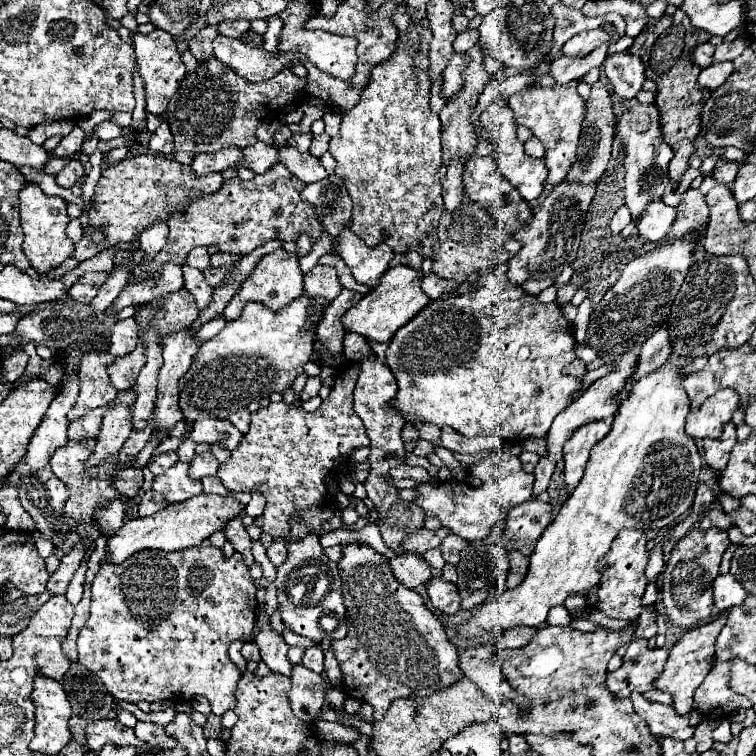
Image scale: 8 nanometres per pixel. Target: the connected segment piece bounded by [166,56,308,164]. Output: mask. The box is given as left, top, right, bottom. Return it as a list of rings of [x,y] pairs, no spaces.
[[[210,56],[206,62],[200,62],[196,72],[186,74],[186,78],[180,82],[180,88],[168,102],[166,110],[166,122],[170,126],[170,132],[174,136],[174,160],[180,164],[192,164],[194,156],[200,152],[216,152],[230,146],[246,148],[248,144],[256,142],[256,128],[262,120],[276,116],[276,112],[286,112],[286,108],[296,104],[296,94],[306,88],[308,80],[298,78],[292,70],[282,70],[274,78],[266,82],[248,82],[240,78],[232,68],[226,68],[220,60]]]

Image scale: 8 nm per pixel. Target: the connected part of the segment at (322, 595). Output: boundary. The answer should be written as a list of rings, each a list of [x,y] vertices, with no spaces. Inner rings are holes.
[[[308,534],[304,540],[292,542],[288,546],[288,558],[284,564],[280,564],[276,574],[276,590],[278,590],[278,608],[280,608],[280,618],[286,624],[288,630],[292,630],[298,636],[306,636],[314,642],[322,642],[324,638],[344,638],[346,636],[346,608],[342,604],[342,592],[340,592],[340,578],[338,578],[338,566],[336,562],[328,560],[322,552],[320,538]],[[322,616],[334,616],[336,618],[336,628],[334,632],[326,632],[320,626]]]

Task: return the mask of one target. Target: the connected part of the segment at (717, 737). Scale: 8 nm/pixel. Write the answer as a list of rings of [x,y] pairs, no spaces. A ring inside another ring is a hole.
[[[729,717],[721,718],[719,726],[713,731],[712,738],[715,742],[728,743],[732,740],[733,735],[730,731],[731,721]]]

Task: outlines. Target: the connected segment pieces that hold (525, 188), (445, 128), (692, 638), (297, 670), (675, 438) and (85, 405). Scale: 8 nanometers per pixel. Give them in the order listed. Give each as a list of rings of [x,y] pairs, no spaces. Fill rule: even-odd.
[[[498,98],[494,104],[490,104],[490,108],[480,114],[480,122],[482,126],[494,134],[494,154],[496,154],[496,162],[498,162],[498,168],[500,172],[508,178],[508,182],[520,192],[520,196],[524,196],[526,202],[534,202],[540,198],[542,190],[544,190],[544,180],[546,180],[546,166],[544,166],[544,160],[542,158],[532,158],[524,152],[524,144],[516,138],[516,122],[514,122],[514,114],[508,106],[508,100],[502,100]]]
[[[476,42],[468,52],[468,64],[462,70],[462,78],[464,84],[462,88],[448,98],[446,106],[440,110],[440,122],[442,122],[442,144],[444,144],[444,164],[448,164],[448,160],[452,160],[452,156],[460,156],[464,162],[468,162],[468,158],[474,154],[474,146],[478,142],[478,136],[474,132],[474,126],[470,122],[470,116],[478,104],[478,96],[484,90],[484,86],[488,84],[488,76],[484,70],[484,50],[480,48],[480,42]]]
[[[722,610],[714,620],[710,620],[708,624],[702,624],[698,628],[686,630],[680,640],[674,644],[674,648],[670,650],[670,658],[668,664],[664,666],[664,672],[660,676],[660,680],[656,682],[656,688],[660,688],[662,692],[668,692],[674,696],[674,710],[678,714],[690,714],[692,710],[692,696],[694,690],[702,684],[702,680],[708,676],[708,672],[712,670],[712,658],[714,658],[714,642],[720,634],[720,630],[726,626],[726,616],[728,612]]]
[[[300,666],[292,668],[292,688],[288,690],[288,702],[292,712],[306,724],[312,724],[324,704],[328,680],[320,674]]]
[[[670,354],[670,358],[666,360],[662,368],[636,380],[636,384],[628,392],[626,400],[622,400],[614,416],[612,430],[592,448],[590,460],[580,484],[570,494],[566,504],[560,508],[556,520],[544,530],[542,538],[538,540],[530,556],[526,578],[516,588],[506,590],[494,602],[476,610],[468,622],[458,626],[458,632],[462,636],[474,638],[488,632],[502,632],[514,626],[544,624],[550,608],[564,604],[568,594],[572,592],[586,594],[586,590],[598,584],[600,580],[600,572],[596,570],[598,558],[608,552],[610,544],[614,542],[620,530],[634,526],[636,530],[650,532],[650,538],[658,536],[660,532],[668,536],[668,532],[674,526],[678,526],[692,514],[694,492],[698,486],[702,458],[700,458],[694,438],[684,432],[684,420],[686,420],[686,414],[690,412],[690,400],[682,388],[682,380],[686,378],[686,372],[682,372],[682,366],[688,362],[692,362],[692,358]]]
[[[86,352],[80,358],[80,394],[74,408],[68,412],[68,420],[76,420],[88,410],[106,406],[116,396],[116,388],[110,384],[108,366],[114,362],[110,352]]]

